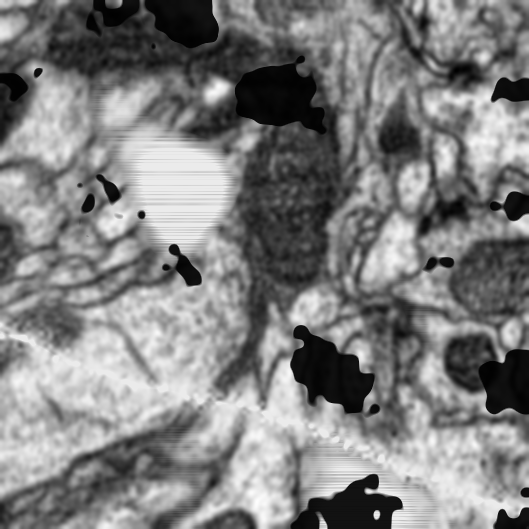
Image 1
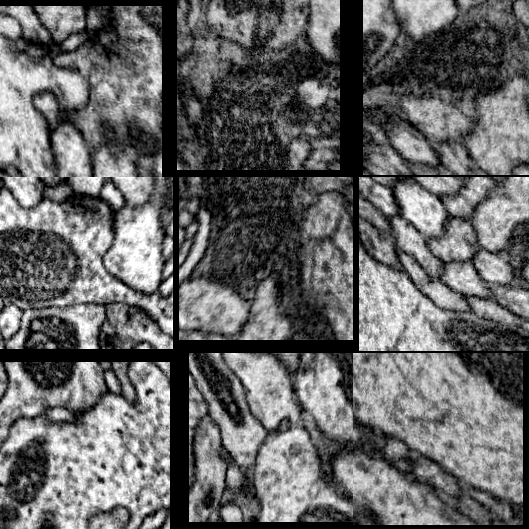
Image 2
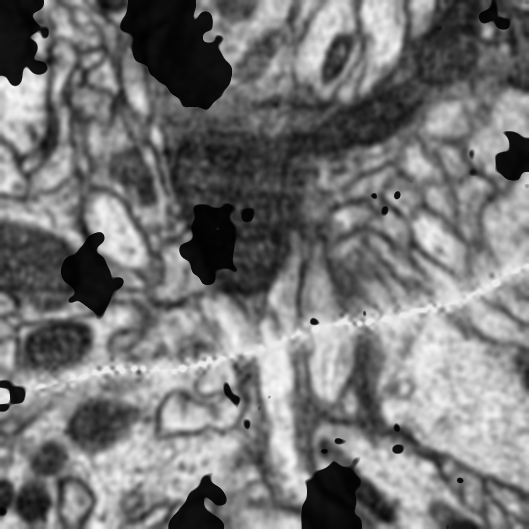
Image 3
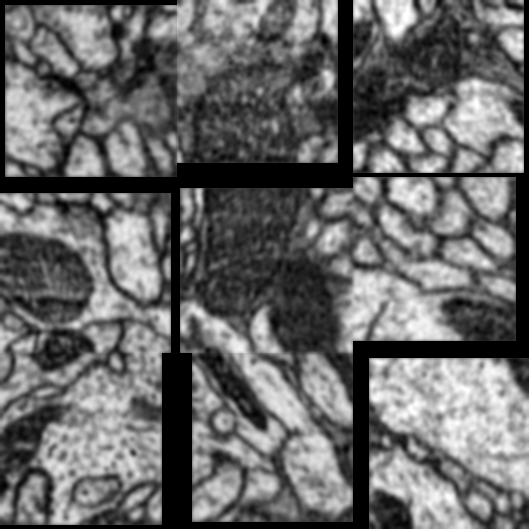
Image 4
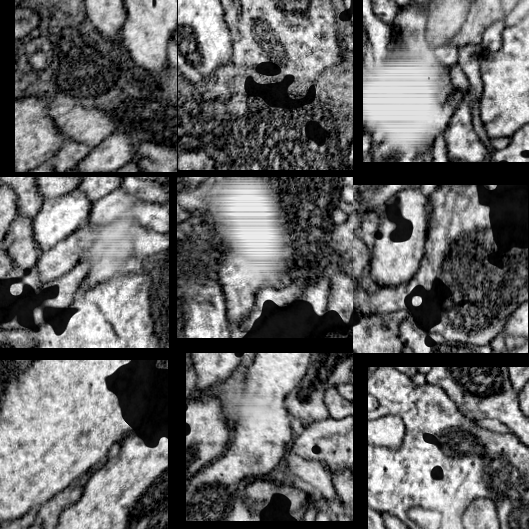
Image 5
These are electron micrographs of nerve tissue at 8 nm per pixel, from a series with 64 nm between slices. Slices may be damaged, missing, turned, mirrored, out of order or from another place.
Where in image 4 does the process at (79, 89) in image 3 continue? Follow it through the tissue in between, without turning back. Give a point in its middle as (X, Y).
(125, 152)

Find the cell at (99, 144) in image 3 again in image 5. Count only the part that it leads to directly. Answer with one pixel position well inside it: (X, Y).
(398, 153)

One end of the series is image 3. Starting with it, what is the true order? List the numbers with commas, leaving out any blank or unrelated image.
3, 5, 4, 2, 1

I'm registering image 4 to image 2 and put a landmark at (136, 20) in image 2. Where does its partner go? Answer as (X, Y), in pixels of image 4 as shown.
(162, 35)

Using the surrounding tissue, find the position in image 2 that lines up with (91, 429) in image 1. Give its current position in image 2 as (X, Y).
(416, 428)

